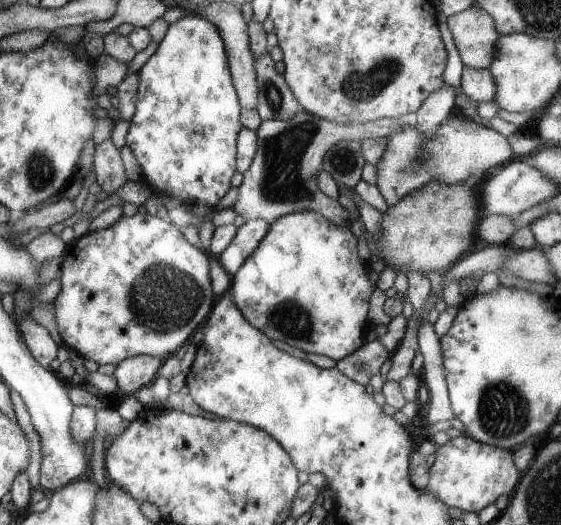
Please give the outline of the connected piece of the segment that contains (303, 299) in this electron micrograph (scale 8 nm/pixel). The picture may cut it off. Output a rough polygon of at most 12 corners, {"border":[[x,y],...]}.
{"border":[[272,222],[232,276],[270,341],[340,361],[372,282],[351,230]]}

